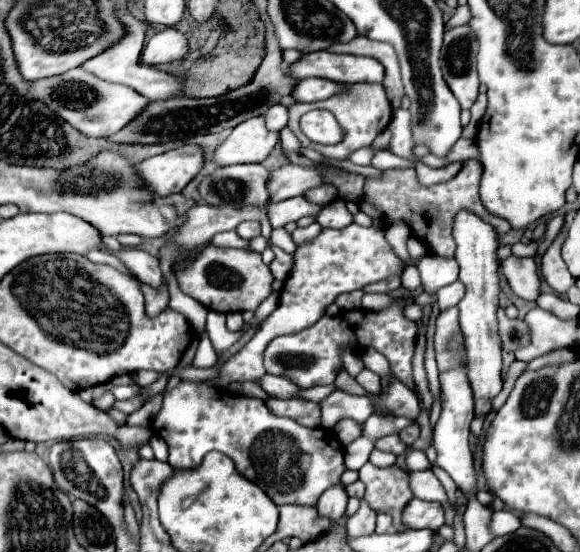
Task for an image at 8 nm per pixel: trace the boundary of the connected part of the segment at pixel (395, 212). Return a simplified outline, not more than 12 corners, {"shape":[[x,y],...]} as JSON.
{"shape":[[482,164],[422,186],[414,168],[366,178],[362,202],[404,222],[432,254],[454,258],[460,210],[504,236],[506,220],[478,196]]}

